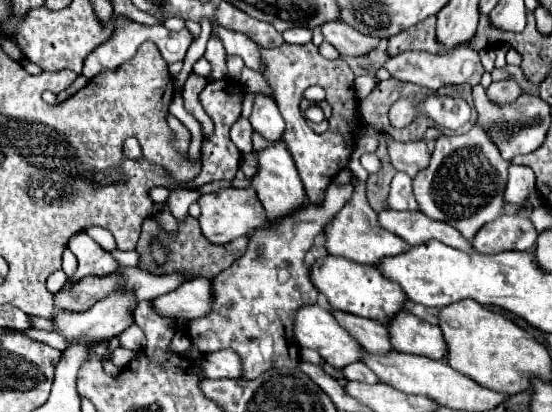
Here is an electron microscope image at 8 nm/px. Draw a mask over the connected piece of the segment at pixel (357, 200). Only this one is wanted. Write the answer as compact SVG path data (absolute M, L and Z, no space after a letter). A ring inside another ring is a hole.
M364 127L362 137L358 139L358 145L354 145L354 153L350 157L350 171L356 173L358 185L356 185L356 193L350 197L350 201L344 205L344 209L334 215L332 223L326 225L326 249L330 255L338 255L338 257L346 257L350 261L356 263L364 263L364 265L378 265L384 257L394 257L400 253L406 253L406 249L410 249L410 245L406 241L402 241L398 235L382 229L378 225L378 213L370 207L368 197L366 197L366 181L368 181L368 173L366 169L360 167L360 155L368 153L368 151L376 151L378 147L378 131Z

